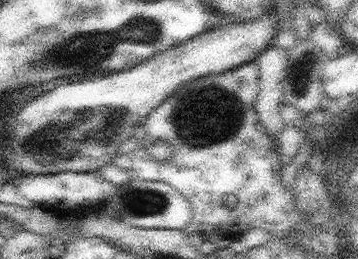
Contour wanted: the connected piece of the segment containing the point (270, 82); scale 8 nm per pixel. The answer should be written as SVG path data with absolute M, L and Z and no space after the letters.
M268 49L255 62L259 68L259 95L255 104L256 114L272 141L278 141L285 126L281 115L283 81L287 75L289 53L282 49Z

